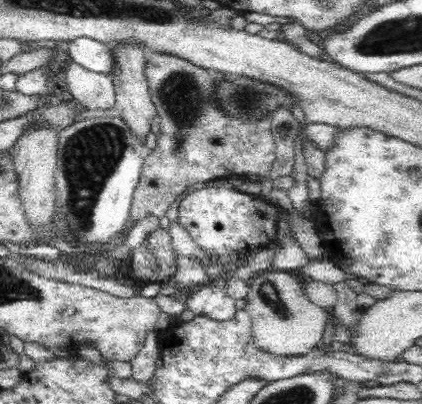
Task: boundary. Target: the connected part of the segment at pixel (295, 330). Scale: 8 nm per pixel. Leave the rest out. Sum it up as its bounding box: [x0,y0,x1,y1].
[246,266,328,355]

